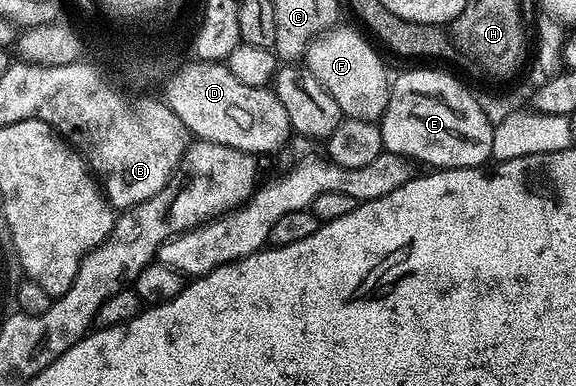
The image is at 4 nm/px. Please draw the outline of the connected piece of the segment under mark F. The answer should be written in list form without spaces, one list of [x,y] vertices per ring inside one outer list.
[[[341,28],[328,29],[309,44],[303,58],[304,68],[309,69],[319,83],[323,83],[327,95],[339,103],[345,117],[380,122],[389,102],[391,72],[384,59],[373,50],[374,42],[360,28]]]

